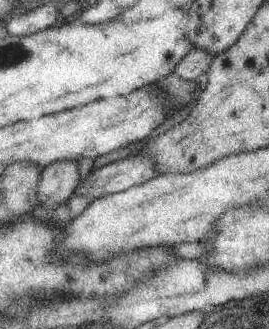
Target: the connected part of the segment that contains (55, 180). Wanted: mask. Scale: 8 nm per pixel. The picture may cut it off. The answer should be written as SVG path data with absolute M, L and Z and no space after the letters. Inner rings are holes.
M73 159L54 160L42 168L36 186L38 204L44 208L53 208L69 199L80 184L77 161Z

